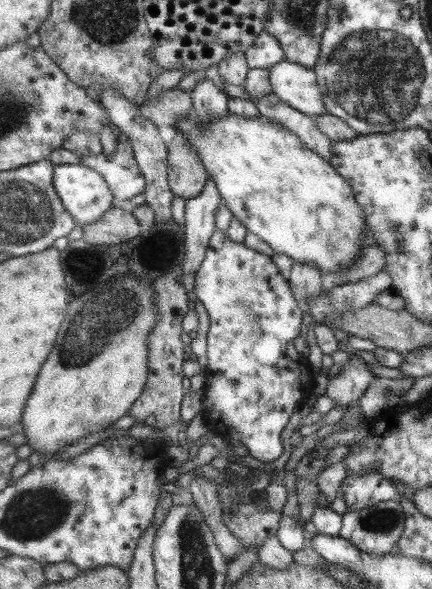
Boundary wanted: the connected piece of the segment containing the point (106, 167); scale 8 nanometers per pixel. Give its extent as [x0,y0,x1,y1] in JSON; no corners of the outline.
[80,135,144,203]

